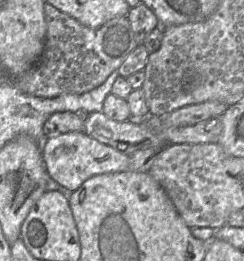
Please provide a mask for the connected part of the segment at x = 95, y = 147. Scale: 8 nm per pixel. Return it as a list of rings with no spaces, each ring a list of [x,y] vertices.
[[[84,131],[68,132],[53,137],[45,135],[42,143],[42,157],[49,176],[71,192],[94,175],[127,170],[129,156],[112,146],[99,142]]]

